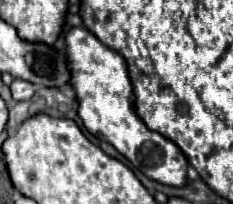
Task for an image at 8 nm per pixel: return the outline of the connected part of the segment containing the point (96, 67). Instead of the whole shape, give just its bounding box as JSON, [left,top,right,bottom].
[67,27,189,187]

